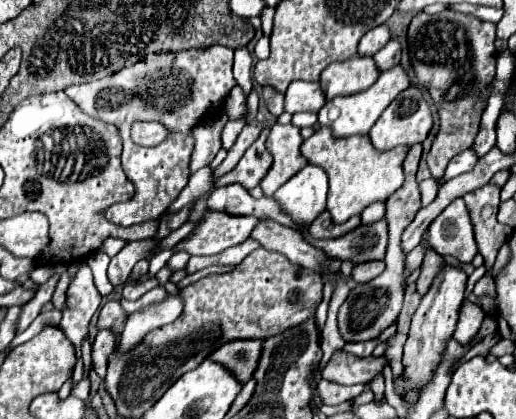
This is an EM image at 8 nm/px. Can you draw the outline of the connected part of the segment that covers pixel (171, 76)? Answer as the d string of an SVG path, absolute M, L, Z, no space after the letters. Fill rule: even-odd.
M211 45L207 49L185 49L177 53L151 53L131 67L121 69L105 79L71 85L65 89L67 97L73 99L87 115L111 123L119 129L123 137L123 171L135 183L137 193L131 201L113 203L105 209L105 219L131 227L149 219L161 217L167 207L179 197L187 185L191 171L191 147L195 143L193 129L219 115L227 93L235 87L231 73L233 51L223 45ZM117 91L121 93L121 103L117 105ZM133 121L157 121L169 131L163 145L141 147L131 141Z

